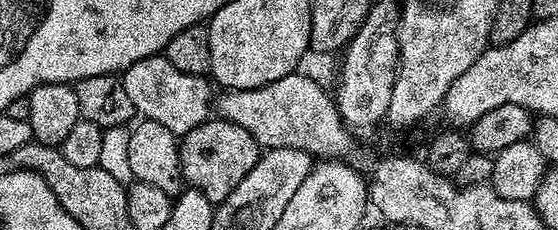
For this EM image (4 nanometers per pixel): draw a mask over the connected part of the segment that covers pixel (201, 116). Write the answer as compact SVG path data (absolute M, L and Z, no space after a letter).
M152 54L147 60L131 64L131 68L120 75L120 80L123 88L127 88L134 111L142 119L171 128L173 134L184 136L191 132L191 128L199 128L199 124L210 121L211 107L215 102L210 79L199 74L179 72L179 68L175 68L175 64L161 54Z

